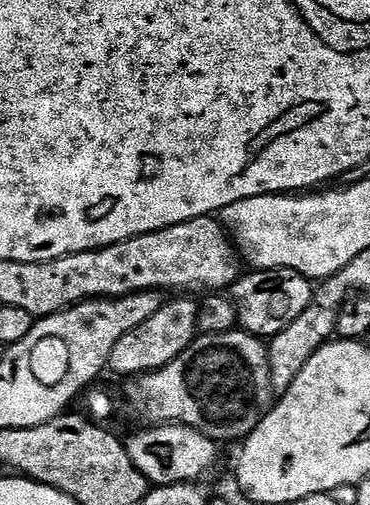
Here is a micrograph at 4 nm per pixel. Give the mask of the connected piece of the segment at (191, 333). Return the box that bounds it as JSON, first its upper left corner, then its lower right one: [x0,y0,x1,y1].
[109,297,199,377]

